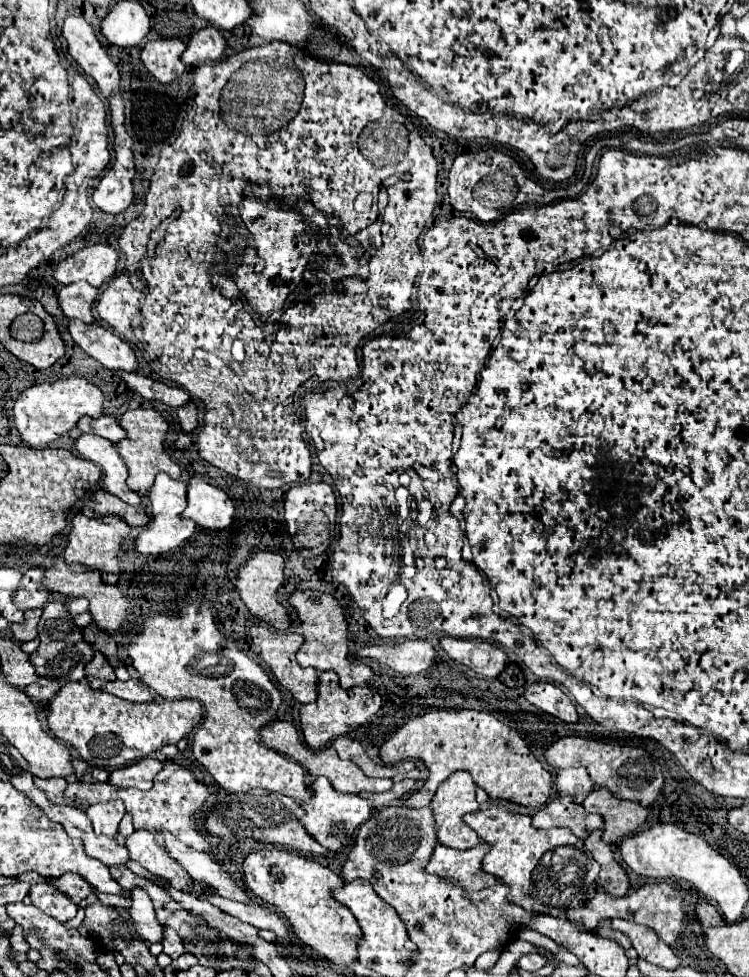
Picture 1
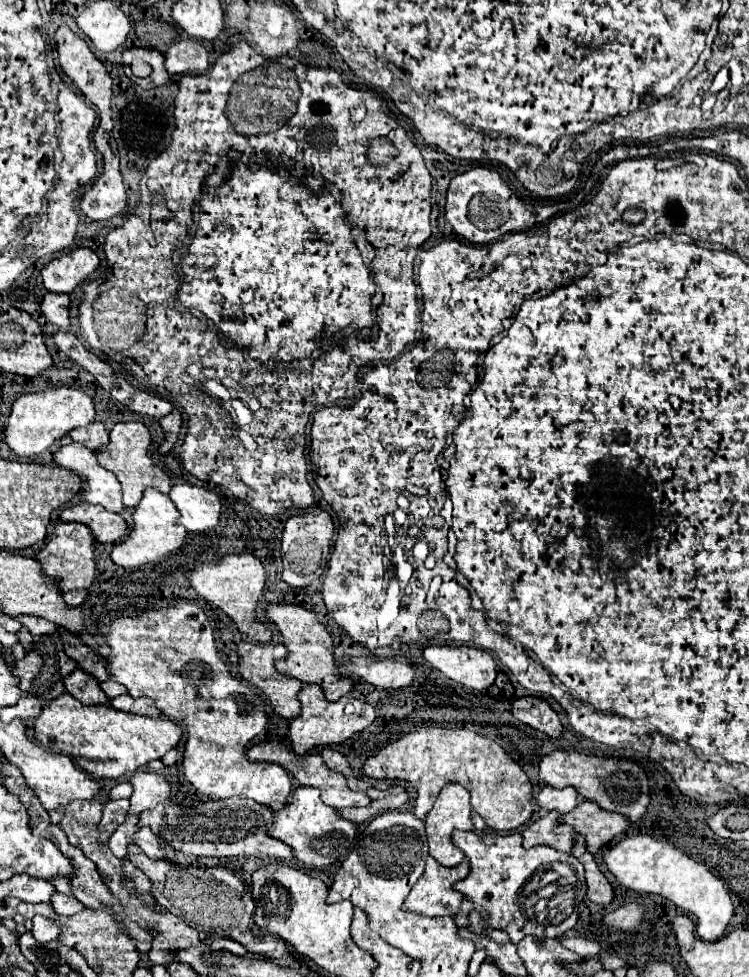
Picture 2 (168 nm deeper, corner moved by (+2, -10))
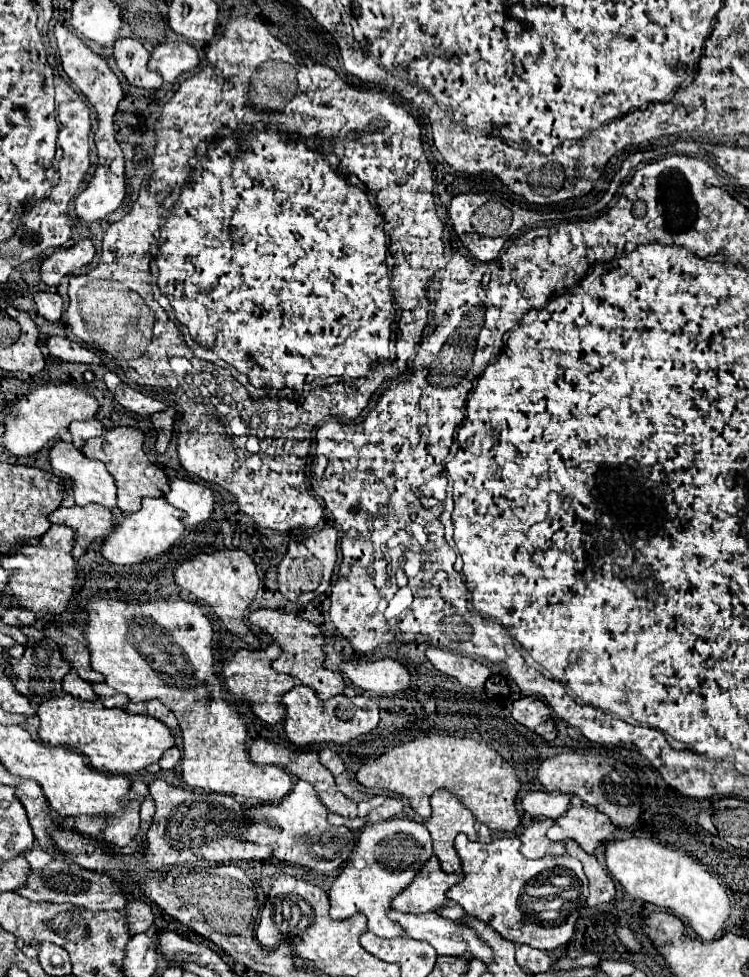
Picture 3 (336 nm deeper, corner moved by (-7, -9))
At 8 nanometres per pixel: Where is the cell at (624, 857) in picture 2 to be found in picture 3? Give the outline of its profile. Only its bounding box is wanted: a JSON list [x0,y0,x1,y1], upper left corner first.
[605,838,731,940]

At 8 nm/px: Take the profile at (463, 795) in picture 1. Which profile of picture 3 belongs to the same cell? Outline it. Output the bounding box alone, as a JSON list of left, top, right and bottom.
[425,790,477,872]

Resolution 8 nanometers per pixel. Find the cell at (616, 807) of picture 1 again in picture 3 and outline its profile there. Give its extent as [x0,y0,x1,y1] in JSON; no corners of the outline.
[547,804,617,854]

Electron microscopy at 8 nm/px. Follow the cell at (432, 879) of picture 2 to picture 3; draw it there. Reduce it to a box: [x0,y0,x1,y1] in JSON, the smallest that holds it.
[393,856,463,914]

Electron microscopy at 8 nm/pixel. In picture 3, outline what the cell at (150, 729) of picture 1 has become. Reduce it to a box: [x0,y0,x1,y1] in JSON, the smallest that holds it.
[37,694,175,774]

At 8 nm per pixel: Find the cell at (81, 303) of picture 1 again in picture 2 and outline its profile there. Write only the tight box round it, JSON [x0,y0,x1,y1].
[40,293,70,331]

